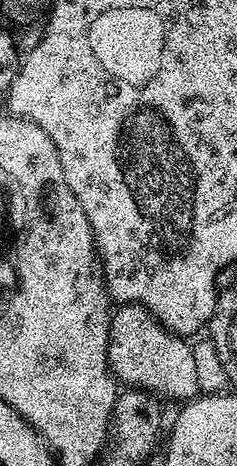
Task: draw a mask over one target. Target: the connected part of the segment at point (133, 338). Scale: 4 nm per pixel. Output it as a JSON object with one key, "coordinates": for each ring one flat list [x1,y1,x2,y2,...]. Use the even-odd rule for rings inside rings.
{"coordinates":[[122,304,117,309,110,315,110,342,106,345,110,372,115,379,123,387,147,390,162,400,199,397,193,345,185,337,170,333,140,305]]}

